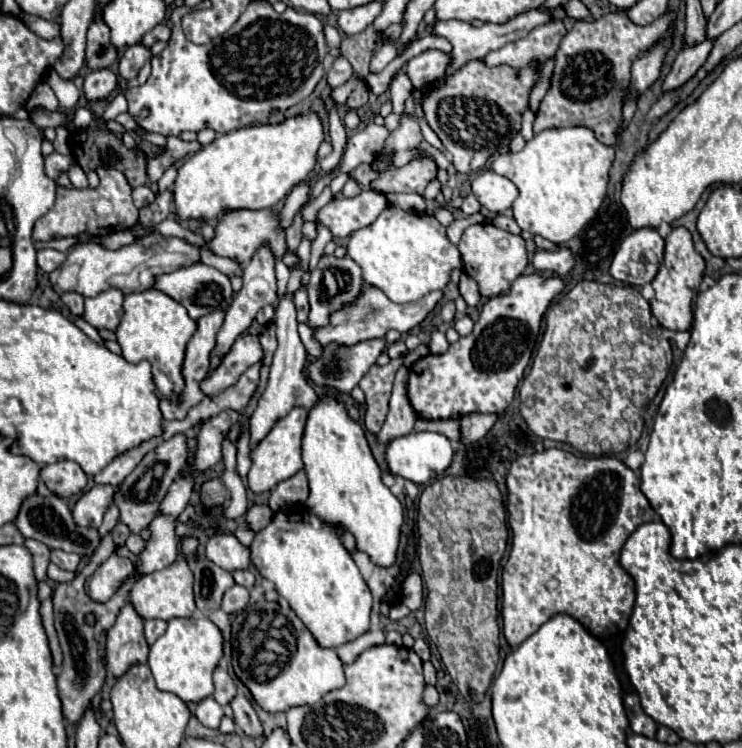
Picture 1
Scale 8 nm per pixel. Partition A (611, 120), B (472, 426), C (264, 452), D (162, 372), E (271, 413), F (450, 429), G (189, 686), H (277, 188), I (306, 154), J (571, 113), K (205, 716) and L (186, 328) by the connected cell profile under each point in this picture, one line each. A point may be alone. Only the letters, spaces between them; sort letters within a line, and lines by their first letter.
A J
B
C
D L
E
F
G
H I
K

